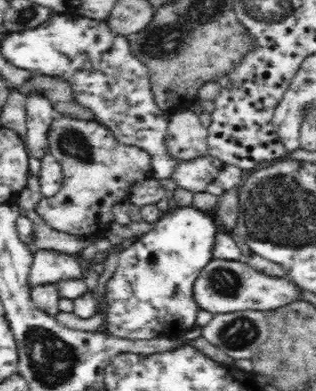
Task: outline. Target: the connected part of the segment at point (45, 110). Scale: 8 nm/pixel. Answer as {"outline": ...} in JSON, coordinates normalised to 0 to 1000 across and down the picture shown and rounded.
{"outline":[[[89,240],[82,248],[82,376],[111,404],[136,404],[152,391],[149,338],[161,312],[187,294],[161,258],[136,240]]]}

